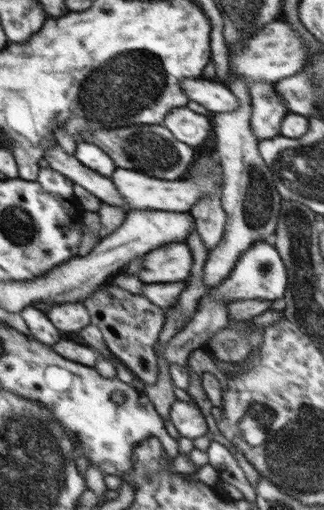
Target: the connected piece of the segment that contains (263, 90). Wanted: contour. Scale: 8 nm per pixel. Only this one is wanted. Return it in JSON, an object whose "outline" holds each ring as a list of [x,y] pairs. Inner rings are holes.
{"outline":[[[256,82],[251,86],[250,126],[259,141],[280,135],[280,124],[290,110],[277,96],[275,82]]]}

